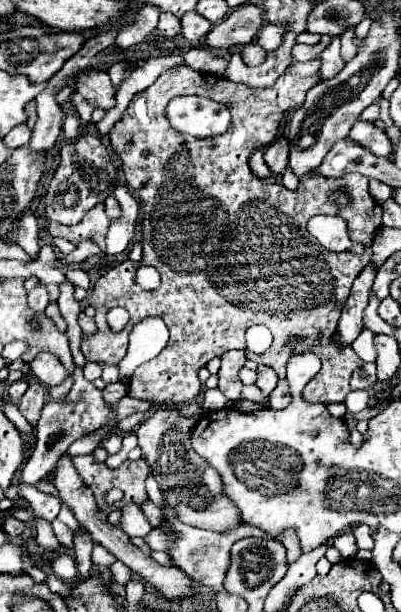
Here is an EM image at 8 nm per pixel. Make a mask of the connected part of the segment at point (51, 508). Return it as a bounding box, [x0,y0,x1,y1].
[19,480,61,522]

